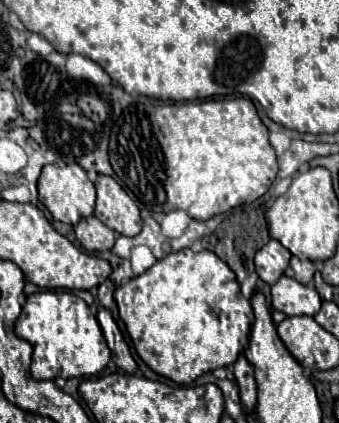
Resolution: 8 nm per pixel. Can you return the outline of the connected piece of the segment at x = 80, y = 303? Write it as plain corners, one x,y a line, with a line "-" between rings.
64,290
30,294
16,320
16,336
30,342
34,348
30,374
36,380
54,380
58,376
94,376
110,362
110,350
96,316
82,298

